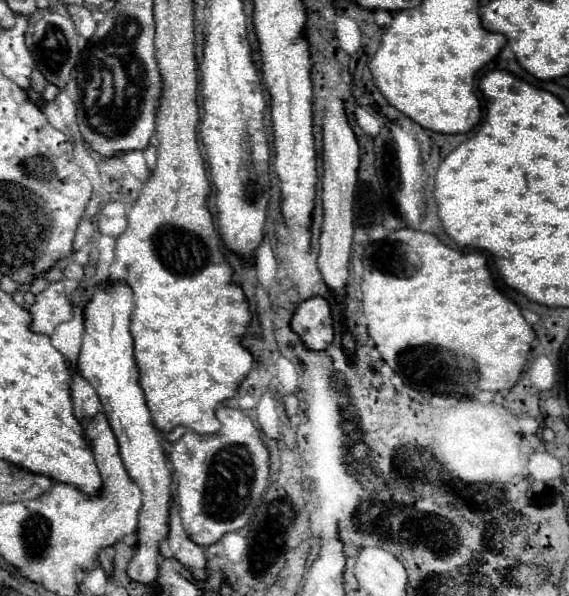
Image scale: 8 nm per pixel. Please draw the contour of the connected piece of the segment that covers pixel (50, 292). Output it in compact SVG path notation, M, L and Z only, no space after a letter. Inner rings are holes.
M62 281L48 283L48 287L36 295L36 301L30 305L28 311L32 317L30 331L44 335L52 335L56 325L64 321L72 321L74 317L72 303L66 295Z

